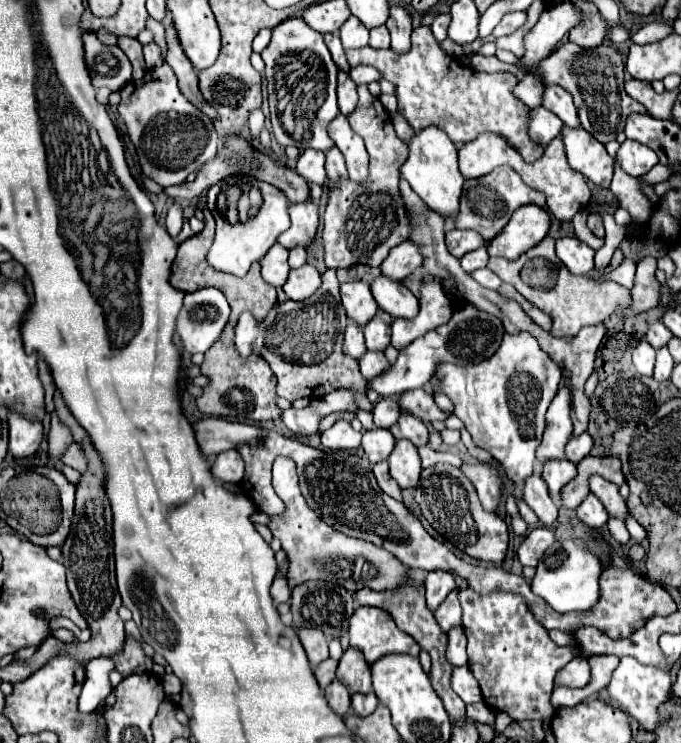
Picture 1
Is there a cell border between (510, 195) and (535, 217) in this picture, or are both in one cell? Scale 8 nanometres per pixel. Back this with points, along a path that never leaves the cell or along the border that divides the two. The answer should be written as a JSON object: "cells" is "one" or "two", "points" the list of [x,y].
{"cells":"two","points":[[496,236],[508,224],[514,211],[521,208],[522,205],[534,204],[541,207],[541,209],[546,209]]}

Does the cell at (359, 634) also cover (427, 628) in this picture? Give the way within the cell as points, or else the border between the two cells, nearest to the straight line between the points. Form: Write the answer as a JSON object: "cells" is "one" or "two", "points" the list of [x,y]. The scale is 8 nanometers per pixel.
{"cells":"two","points":[[356,605],[377,607],[387,611],[394,618],[396,625],[402,631],[411,635],[418,642],[421,649]]}

